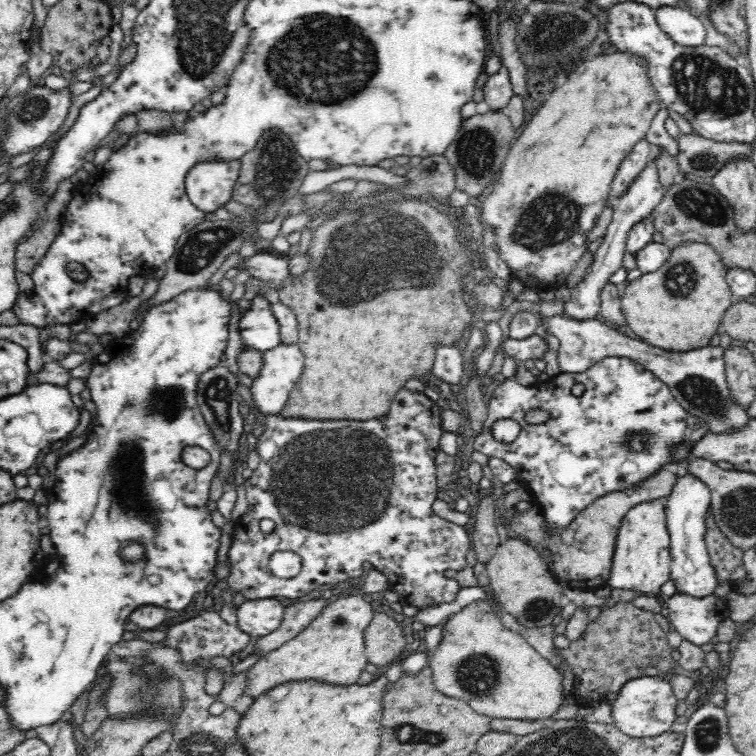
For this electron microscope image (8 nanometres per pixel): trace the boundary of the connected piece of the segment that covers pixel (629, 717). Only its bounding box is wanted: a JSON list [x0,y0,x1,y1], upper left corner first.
[610,675,677,738]

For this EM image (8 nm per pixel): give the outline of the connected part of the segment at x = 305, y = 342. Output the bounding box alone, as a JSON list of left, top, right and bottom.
[276,196,476,421]

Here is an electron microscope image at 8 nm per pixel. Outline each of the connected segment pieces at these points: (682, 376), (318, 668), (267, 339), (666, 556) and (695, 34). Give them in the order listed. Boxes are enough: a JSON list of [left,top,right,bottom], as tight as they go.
[[546,313,749,434],[246,595,374,698],[239,292,281,351],[606,499,670,597],[655,6,706,47]]

